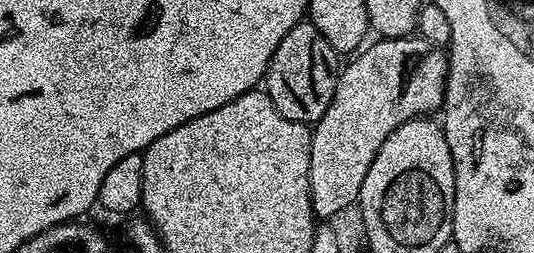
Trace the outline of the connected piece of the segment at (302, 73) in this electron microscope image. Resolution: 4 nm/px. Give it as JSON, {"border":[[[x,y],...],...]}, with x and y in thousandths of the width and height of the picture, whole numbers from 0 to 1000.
{"border":[[[562,87],[534,134],[534,150],[526,150],[519,198],[511,198],[496,304],[496,360],[534,466],[582,498],[609,451],[637,281],[637,225],[624,182],[609,166],[601,119],[581,87]]]}

